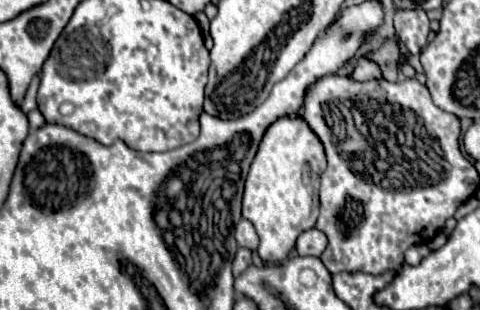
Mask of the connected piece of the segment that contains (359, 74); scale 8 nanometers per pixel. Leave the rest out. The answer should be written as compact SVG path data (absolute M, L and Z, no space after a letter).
M358 60L358 66L354 68L354 74L352 74L352 78L354 80L372 80L372 78L380 78L382 74L380 74L380 68L374 64L374 62L370 62L370 60Z

